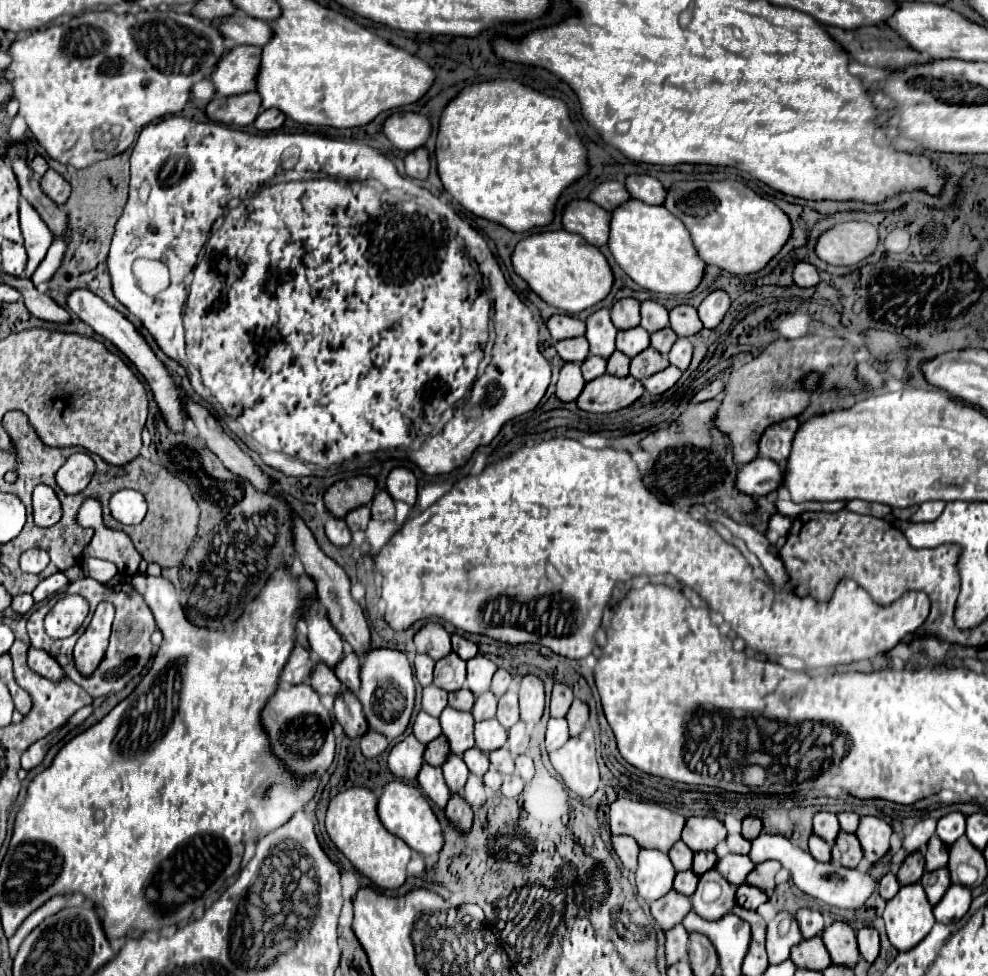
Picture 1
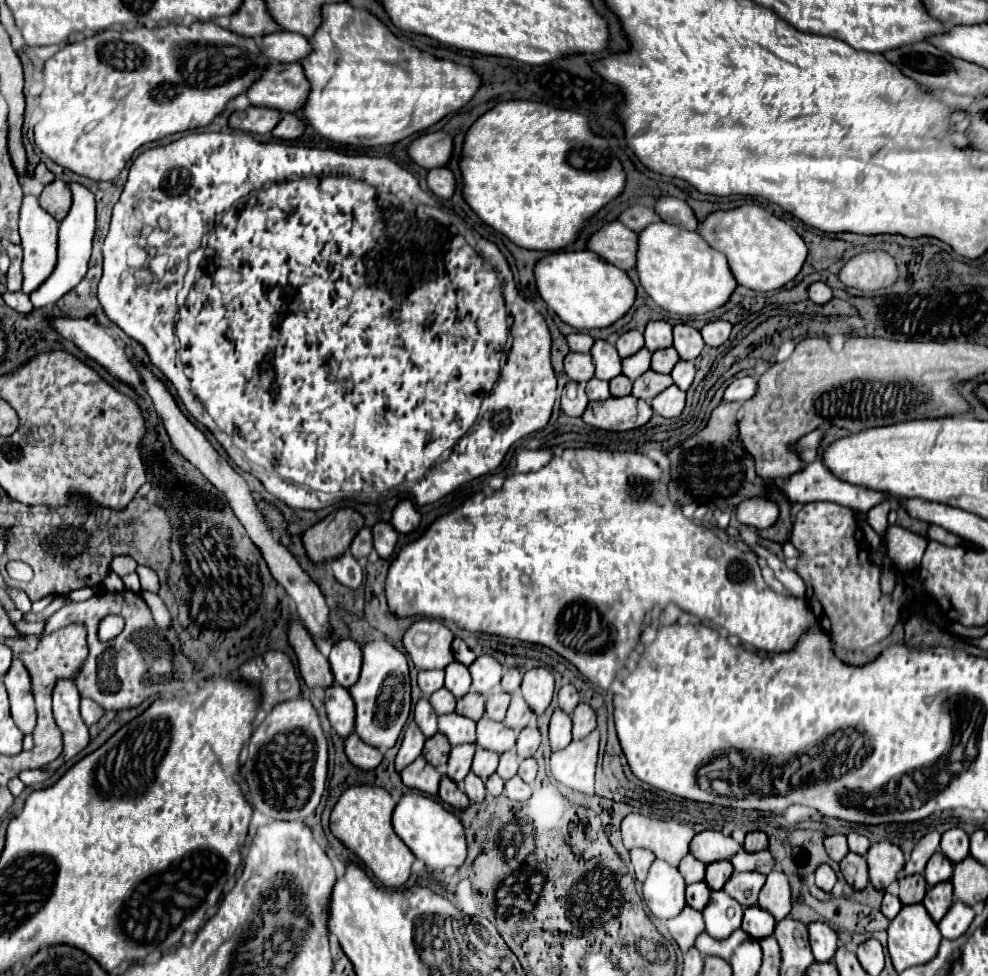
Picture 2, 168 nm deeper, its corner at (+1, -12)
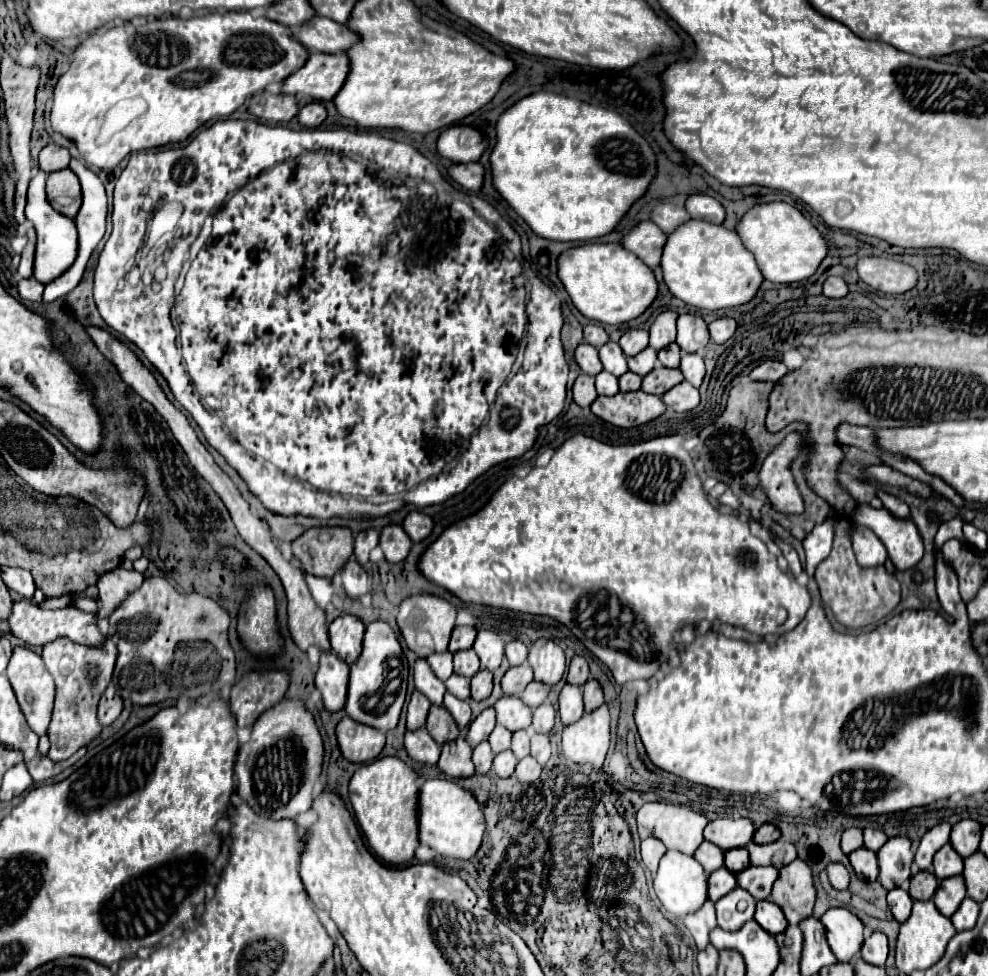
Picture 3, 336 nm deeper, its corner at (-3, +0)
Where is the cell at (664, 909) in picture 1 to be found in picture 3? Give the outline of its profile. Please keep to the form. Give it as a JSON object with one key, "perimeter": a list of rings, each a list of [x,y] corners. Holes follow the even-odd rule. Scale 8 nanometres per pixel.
{"perimeter":[[[705,902],[705,906],[703,906],[699,912],[685,916],[683,922],[685,922],[685,926],[689,928],[689,932],[693,934],[695,942],[697,942],[697,948],[699,948],[699,950],[707,948],[707,944],[709,944],[709,932],[711,932],[713,928],[717,928],[713,902]]]}

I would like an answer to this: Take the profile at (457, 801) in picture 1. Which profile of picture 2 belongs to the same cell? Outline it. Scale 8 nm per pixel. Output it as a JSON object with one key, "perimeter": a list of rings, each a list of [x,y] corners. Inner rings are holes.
{"perimeter":[[[443,776],[443,780],[441,780],[439,798],[441,798],[445,804],[453,806],[455,810],[467,810],[467,808],[471,806],[469,798],[459,790],[459,786],[457,786],[455,782],[451,782],[447,776]]]}

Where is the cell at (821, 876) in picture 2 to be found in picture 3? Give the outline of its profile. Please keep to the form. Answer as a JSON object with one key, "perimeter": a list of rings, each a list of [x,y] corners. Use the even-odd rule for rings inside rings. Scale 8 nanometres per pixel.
{"perimeter":[[[829,864],[827,866],[827,874],[829,874],[829,880],[831,880],[831,886],[835,890],[847,890],[849,886],[849,872],[843,864]]]}

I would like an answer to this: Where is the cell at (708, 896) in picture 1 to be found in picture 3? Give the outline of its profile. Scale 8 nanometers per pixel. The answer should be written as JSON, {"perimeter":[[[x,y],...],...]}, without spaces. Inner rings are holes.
{"perimeter":[[[735,888],[733,892],[729,892],[727,896],[715,902],[717,922],[723,930],[739,930],[745,922],[753,920],[755,906],[757,906],[757,900],[747,890]],[[743,902],[745,902],[745,908],[739,906]]]}

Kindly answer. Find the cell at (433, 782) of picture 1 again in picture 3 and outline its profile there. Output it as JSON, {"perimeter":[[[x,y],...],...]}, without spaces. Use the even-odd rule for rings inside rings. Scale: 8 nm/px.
{"perimeter":[[[425,728],[419,730],[407,730],[405,732],[405,748],[411,760],[425,762],[425,764],[437,764],[441,756],[441,746],[429,736]]]}

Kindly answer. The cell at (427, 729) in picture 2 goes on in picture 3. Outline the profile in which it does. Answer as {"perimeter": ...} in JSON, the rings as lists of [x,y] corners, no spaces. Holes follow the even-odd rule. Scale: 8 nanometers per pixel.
{"perimeter":[[[417,658],[415,662],[415,672],[413,672],[415,688],[423,692],[431,704],[443,704],[443,694],[445,694],[445,684],[431,672],[431,666],[427,664],[425,658]]]}

